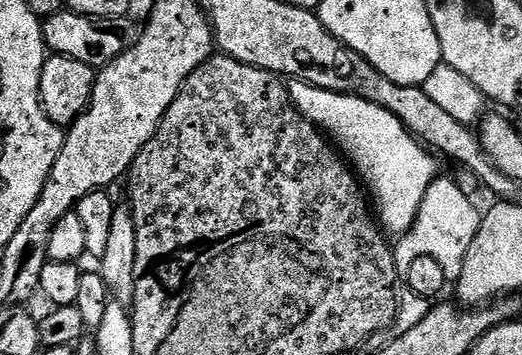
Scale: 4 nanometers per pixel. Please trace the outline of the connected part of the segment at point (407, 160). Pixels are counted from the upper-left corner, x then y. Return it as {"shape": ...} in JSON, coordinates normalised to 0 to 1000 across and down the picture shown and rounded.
{"shape":[[[590,231],[556,234],[561,293],[621,380],[653,425],[659,448],[676,470],[693,521],[707,538],[709,566],[715,572],[715,600],[732,645],[749,665],[770,665],[799,620],[801,589],[807,586],[816,535],[826,513],[837,501],[828,425],[808,408],[793,377],[787,377],[753,315],[730,304],[697,276],[674,265],[648,265],[623,248],[607,248]]]}

